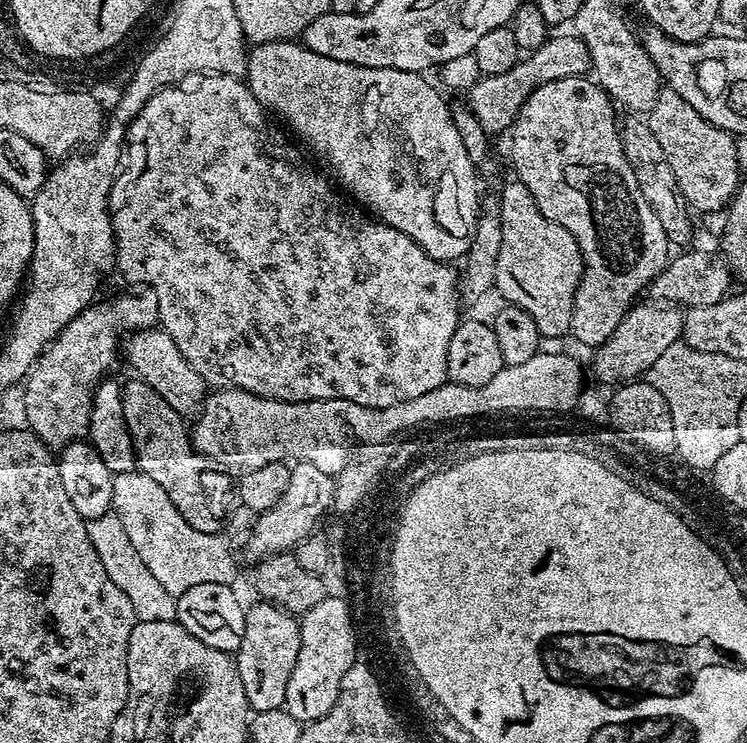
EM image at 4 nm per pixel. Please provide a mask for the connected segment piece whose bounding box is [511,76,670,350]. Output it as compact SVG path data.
M575 76L574 78L562 78L558 82L546 82L545 84L535 85L531 89L532 93L524 100L524 105L519 105L516 119L511 125L512 128L512 164L516 167L514 172L515 179L522 181L526 190L534 198L538 210L550 218L550 222L558 222L558 226L566 226L570 234L580 247L580 253L584 255L584 273L580 279L580 285L574 298L574 310L572 311L572 327L570 329L571 339L576 339L578 343L585 344L589 350L595 350L618 330L618 322L628 313L628 309L637 303L640 291L647 289L655 280L656 276L668 264L670 259L670 245L666 234L662 230L662 222L658 222L658 214L650 210L650 202L642 198L642 190L638 190L638 181L634 178L634 170L630 170L630 162L626 162L626 154L622 154L622 142L620 141L620 129L618 127L617 109L607 92L596 83L595 79Z

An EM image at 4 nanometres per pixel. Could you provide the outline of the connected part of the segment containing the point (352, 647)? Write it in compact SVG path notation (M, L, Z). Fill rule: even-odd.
M330 594L314 610L305 612L300 620L300 649L298 662L294 662L294 674L290 674L290 686L286 688L284 708L295 720L311 722L322 718L336 704L336 699L342 686L342 678L346 670L357 659L356 640L358 640L357 625L353 619L353 605L348 605L342 597Z

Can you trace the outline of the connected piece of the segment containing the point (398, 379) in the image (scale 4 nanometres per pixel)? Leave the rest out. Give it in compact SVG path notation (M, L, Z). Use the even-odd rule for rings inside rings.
M208 74L201 80L204 81L201 84L194 85L193 88L169 86L163 88L161 92L155 92L150 98L150 102L146 102L146 106L142 106L140 113L132 119L131 124L133 124L134 130L136 130L136 146L142 144L142 148L146 150L146 152L138 152L138 154L146 154L146 170L152 172L152 184L138 184L140 190L134 192L132 202L128 202L128 208L122 210L120 216L118 216L118 228L112 228L116 235L115 267L118 269L118 272L120 268L121 274L126 279L133 280L133 285L147 285L147 287L154 290L154 294L158 298L158 314L160 315L158 324L162 331L170 334L170 338L174 338L174 346L178 346L178 350L182 350L186 362L190 362L190 366L194 366L194 370L198 370L198 374L204 380L205 385L211 386L216 390L222 388L241 388L250 394L258 394L271 400L285 400L286 402L349 400L350 402L358 402L358 406L366 406L367 408L398 406L398 402L410 402L410 398L422 398L422 394L430 394L430 390L438 390L438 386L442 386L448 380L450 338L454 338L454 330L460 325L462 319L462 313L460 313L460 308L462 309L462 297L458 287L457 269L452 269L455 267L451 263L436 260L430 254L426 254L426 250L422 250L422 246L418 246L418 242L414 242L414 238L402 234L402 230L394 230L388 224L381 224L379 220L365 214L363 211L360 211L361 213L355 212L351 208L353 205L347 199L344 201L328 185L329 177L327 175L325 175L326 177L319 176L314 169L300 164L299 154L288 145L287 138L268 121L269 113L264 105L257 102L254 94L248 89L248 85L243 79L223 74ZM146 186L148 188L156 188L158 186L158 188L164 188L164 190L142 192L142 188L146 188Z

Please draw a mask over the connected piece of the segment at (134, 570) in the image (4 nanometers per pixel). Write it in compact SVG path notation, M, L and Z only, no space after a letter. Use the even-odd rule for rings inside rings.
M114 514L94 518L88 521L90 542L94 542L94 550L98 550L98 558L102 558L102 566L106 566L106 574L110 574L110 582L130 598L130 606L134 606L137 621L142 620L176 620L176 597L171 596L154 578L154 574L146 566L146 562L134 550L126 530L122 530L122 522Z

